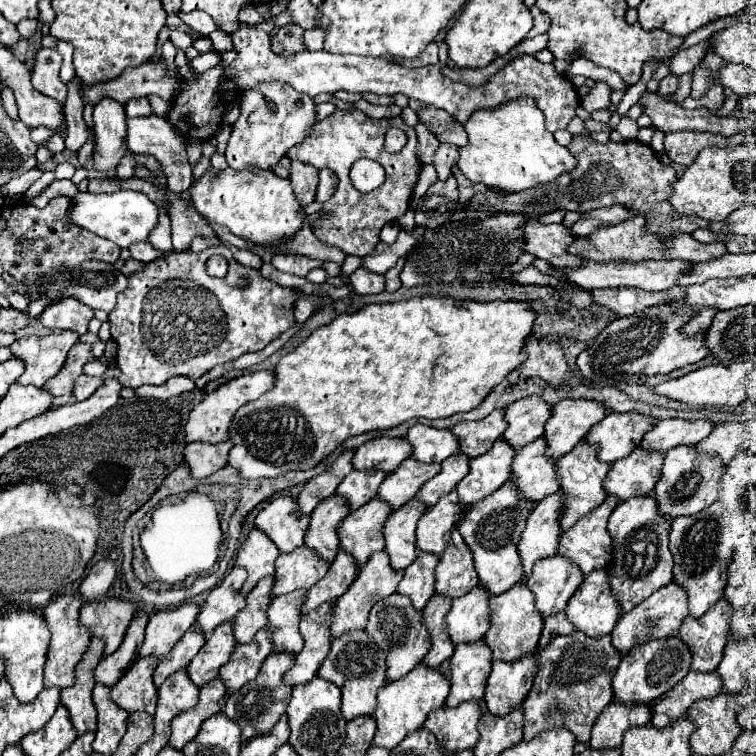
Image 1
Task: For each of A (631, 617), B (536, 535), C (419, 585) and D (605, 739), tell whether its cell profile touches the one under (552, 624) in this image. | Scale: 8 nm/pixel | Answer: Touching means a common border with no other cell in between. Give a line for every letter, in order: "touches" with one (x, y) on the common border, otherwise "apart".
A: apart
B: apart
C: apart
D: apart

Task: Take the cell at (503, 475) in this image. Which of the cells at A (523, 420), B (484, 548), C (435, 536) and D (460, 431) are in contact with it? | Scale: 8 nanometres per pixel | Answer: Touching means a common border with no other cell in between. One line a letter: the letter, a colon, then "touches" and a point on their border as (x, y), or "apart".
A: touches (508, 444)
B: touches (488, 495)
C: touches (458, 498)
D: touches (486, 451)

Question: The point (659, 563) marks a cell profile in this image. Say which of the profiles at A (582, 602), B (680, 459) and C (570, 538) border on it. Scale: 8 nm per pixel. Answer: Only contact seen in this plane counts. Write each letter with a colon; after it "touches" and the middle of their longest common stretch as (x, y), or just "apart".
A: touches (611, 593)
B: touches (658, 510)
C: touches (610, 534)

